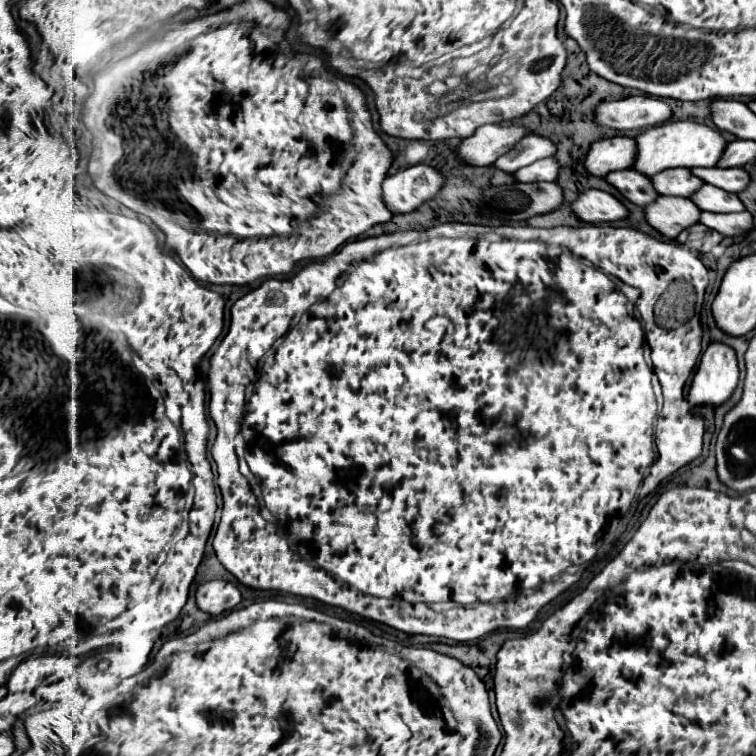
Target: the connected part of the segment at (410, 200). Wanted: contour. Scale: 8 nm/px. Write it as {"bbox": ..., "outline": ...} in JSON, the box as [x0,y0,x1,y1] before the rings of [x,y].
{"bbox":[383,163,445,213],"outline":[[[425,163],[397,171],[383,181],[383,199],[393,213],[415,211],[445,185],[445,175]]]}

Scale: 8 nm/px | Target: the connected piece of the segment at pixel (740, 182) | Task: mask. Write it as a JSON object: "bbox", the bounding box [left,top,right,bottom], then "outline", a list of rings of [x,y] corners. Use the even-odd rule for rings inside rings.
{"bbox":[693,167,751,193],"outline":[[[703,167],[703,169],[693,169],[693,173],[697,177],[701,177],[705,183],[717,185],[731,193],[741,193],[751,181],[751,175],[743,167],[731,167],[731,169]]]}

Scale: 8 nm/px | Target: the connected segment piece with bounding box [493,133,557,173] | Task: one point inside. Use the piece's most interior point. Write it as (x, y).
(534, 147)

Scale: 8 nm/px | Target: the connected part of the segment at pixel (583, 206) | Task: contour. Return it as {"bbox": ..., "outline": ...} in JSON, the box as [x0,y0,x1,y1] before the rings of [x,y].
{"bbox":[571,189,629,223],"outline":[[[601,189],[583,191],[571,209],[575,209],[575,215],[587,223],[611,223],[629,215],[627,207],[617,197]]]}

